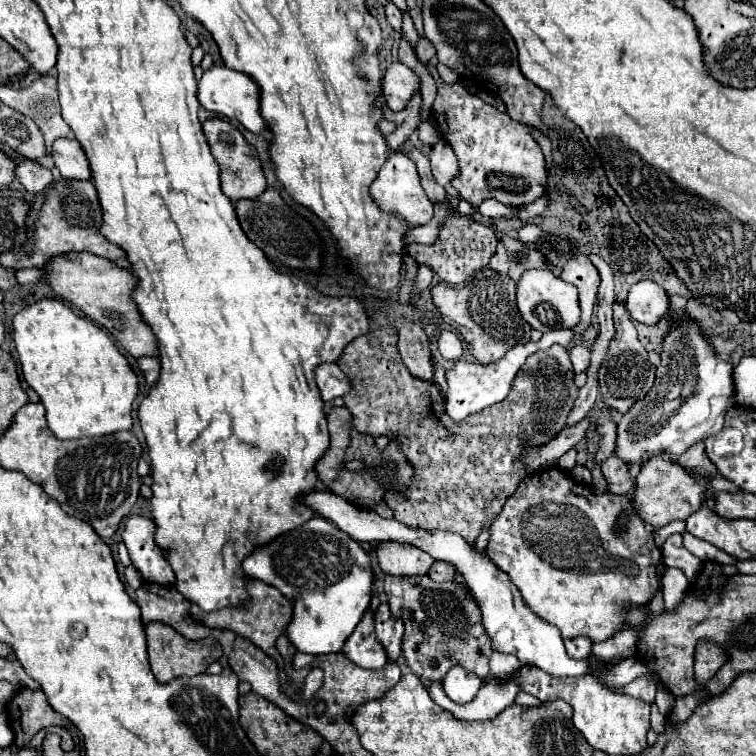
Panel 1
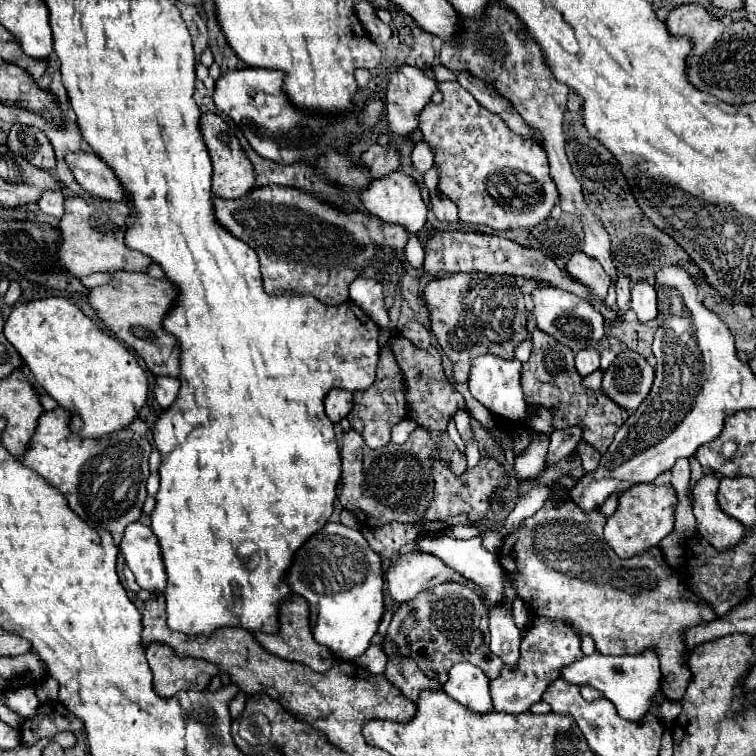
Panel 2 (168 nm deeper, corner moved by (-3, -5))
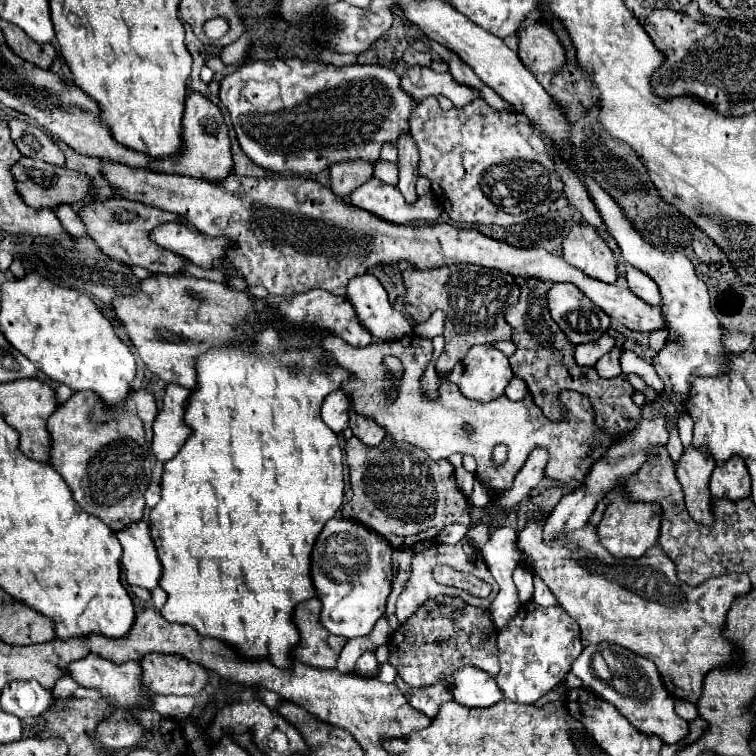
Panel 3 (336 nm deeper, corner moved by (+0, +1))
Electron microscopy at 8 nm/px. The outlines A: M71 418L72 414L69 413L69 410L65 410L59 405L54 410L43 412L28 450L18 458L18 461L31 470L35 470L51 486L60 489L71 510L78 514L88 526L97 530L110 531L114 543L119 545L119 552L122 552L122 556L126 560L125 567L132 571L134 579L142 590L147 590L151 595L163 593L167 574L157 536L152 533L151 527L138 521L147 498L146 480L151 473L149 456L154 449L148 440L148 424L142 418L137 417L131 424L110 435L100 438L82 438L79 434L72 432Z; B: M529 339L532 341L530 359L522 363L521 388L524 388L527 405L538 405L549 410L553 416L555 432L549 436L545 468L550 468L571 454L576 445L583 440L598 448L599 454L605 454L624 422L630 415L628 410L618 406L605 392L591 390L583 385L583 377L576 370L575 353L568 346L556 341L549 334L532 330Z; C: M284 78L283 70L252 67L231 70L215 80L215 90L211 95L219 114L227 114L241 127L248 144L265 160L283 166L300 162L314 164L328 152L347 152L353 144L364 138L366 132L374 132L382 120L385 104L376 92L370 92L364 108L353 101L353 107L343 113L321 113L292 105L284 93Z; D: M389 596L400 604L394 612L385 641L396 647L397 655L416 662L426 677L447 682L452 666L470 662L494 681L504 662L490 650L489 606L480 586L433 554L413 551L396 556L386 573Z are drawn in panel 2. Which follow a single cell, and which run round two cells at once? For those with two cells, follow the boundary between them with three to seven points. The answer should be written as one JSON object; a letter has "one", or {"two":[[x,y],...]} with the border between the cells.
{"A":{"two":[[139,521],[133,521],[123,531],[119,545]]},"B":{"two":[[556,429],[576,425],[582,430],[583,439]]},"C":"one","D":{"two":[[484,599],[465,585],[445,582],[429,590],[423,590],[400,605]]}}

